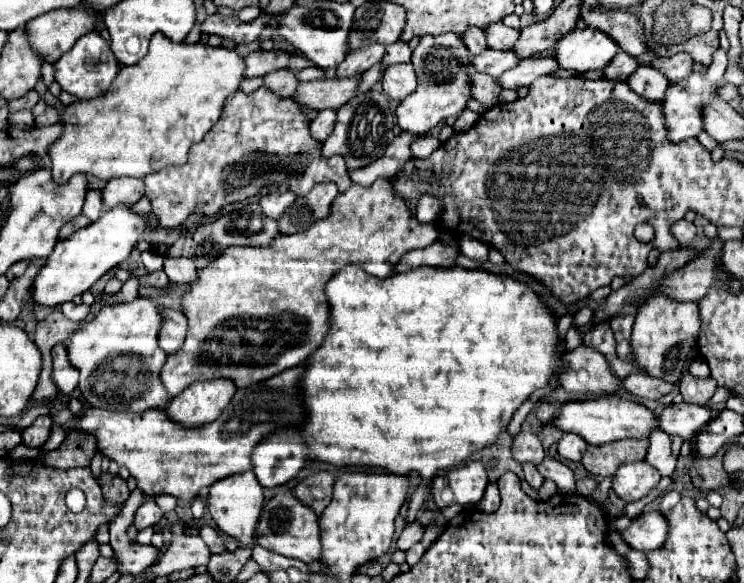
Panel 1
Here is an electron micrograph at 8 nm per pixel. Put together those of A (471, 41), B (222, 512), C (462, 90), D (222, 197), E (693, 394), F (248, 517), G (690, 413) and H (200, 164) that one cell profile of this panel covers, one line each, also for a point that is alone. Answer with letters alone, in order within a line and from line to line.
A
B F
C
D H
E
G

